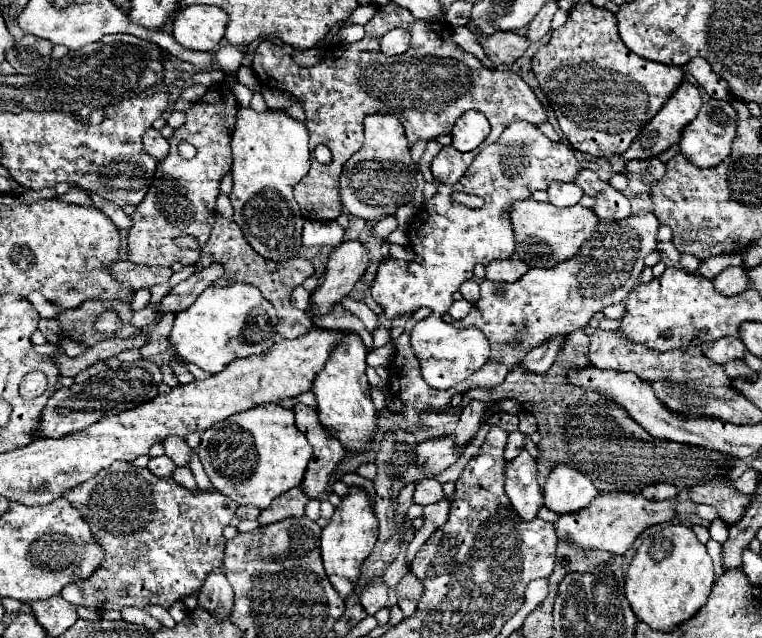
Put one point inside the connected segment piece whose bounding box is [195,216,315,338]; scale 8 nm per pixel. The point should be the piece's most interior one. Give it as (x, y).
(226, 245)

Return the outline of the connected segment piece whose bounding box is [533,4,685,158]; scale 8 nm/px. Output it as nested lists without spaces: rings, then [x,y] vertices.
[[[577,4],[569,12],[569,20],[553,30],[551,40],[541,46],[533,56],[533,72],[545,92],[559,126],[569,140],[569,144],[585,154],[611,158],[623,154],[641,128],[661,110],[661,106],[671,98],[671,94],[683,84],[685,72],[679,66],[665,66],[659,62],[649,62],[633,54],[619,38],[615,14],[595,8],[591,4]]]

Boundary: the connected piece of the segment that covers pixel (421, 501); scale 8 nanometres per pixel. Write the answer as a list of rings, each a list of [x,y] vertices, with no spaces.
[[[417,480],[415,482],[415,492],[413,492],[413,502],[419,506],[427,506],[427,504],[435,504],[443,500],[443,488],[437,480]]]

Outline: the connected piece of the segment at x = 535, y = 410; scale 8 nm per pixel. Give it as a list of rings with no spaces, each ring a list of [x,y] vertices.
[[[575,330],[565,340],[565,348],[557,354],[557,360],[551,366],[549,374],[525,374],[521,368],[517,368],[507,374],[501,386],[495,386],[491,390],[465,392],[463,406],[467,406],[471,400],[491,404],[501,398],[515,398],[521,402],[525,412],[535,416],[537,430],[541,434],[539,446],[543,452],[543,460],[537,460],[541,486],[553,462],[569,464],[575,470],[589,474],[599,492],[619,490],[633,494],[657,482],[673,482],[679,490],[687,490],[695,484],[711,482],[719,474],[723,476],[727,468],[735,466],[735,458],[727,454],[653,438],[647,430],[641,430],[641,426],[611,398],[573,386],[567,380],[569,370],[581,370],[591,366],[587,358],[587,348],[589,336],[585,336],[583,330]]]

